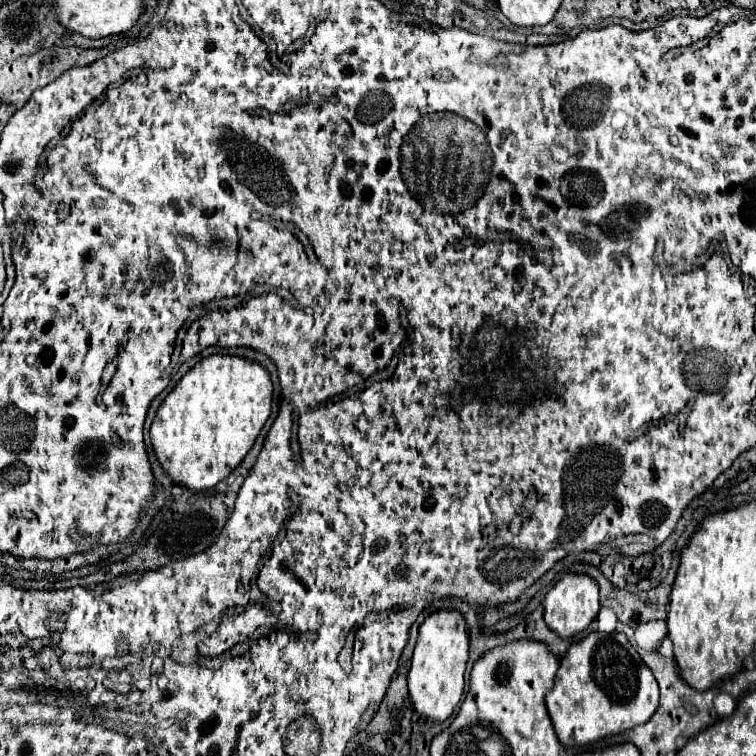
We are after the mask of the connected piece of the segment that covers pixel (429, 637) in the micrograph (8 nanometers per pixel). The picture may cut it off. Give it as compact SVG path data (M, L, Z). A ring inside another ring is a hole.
M437 610L419 626L419 638L407 676L415 710L437 722L445 722L463 698L463 674L469 658L469 632L459 610Z

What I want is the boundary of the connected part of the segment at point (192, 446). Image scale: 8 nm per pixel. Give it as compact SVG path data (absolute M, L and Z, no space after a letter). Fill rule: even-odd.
M215 354L197 362L161 402L151 424L151 442L175 484L207 490L223 482L255 444L271 416L271 374L255 360Z

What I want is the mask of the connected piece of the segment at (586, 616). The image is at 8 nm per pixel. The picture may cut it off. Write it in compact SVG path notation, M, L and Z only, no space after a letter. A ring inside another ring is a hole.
M567 572L545 596L545 622L559 636L571 638L591 624L591 620L599 614L599 608L599 584L595 584L595 580L587 574Z

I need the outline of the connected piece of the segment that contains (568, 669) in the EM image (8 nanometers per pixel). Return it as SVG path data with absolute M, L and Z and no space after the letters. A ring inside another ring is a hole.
M591 632L583 640L571 644L561 658L545 704L559 742L563 746L581 746L645 724L657 710L659 686L625 634Z

